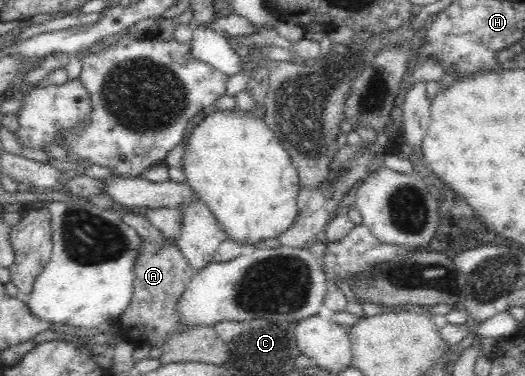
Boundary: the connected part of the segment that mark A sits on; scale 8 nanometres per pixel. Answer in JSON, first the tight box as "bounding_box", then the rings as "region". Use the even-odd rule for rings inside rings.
{"bounding_box":[115,237,194,348],"region":[[[141,237],[141,246],[137,260],[133,264],[133,293],[130,304],[117,316],[115,325],[119,329],[118,337],[126,339],[135,348],[162,347],[176,331],[180,331],[177,304],[191,282],[194,270],[191,269],[177,240],[161,242]]]}

